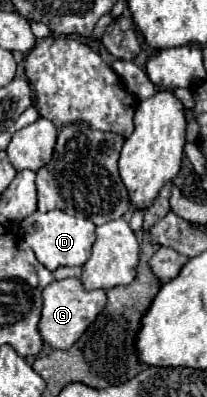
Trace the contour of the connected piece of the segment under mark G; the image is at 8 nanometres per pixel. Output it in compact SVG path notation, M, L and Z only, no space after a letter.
M62 279L62 281L52 281L44 291L42 291L42 315L38 323L40 337L46 345L52 349L70 349L80 335L88 329L88 325L98 317L102 307L106 305L106 291L104 289L94 289L86 291L80 283L80 279Z

